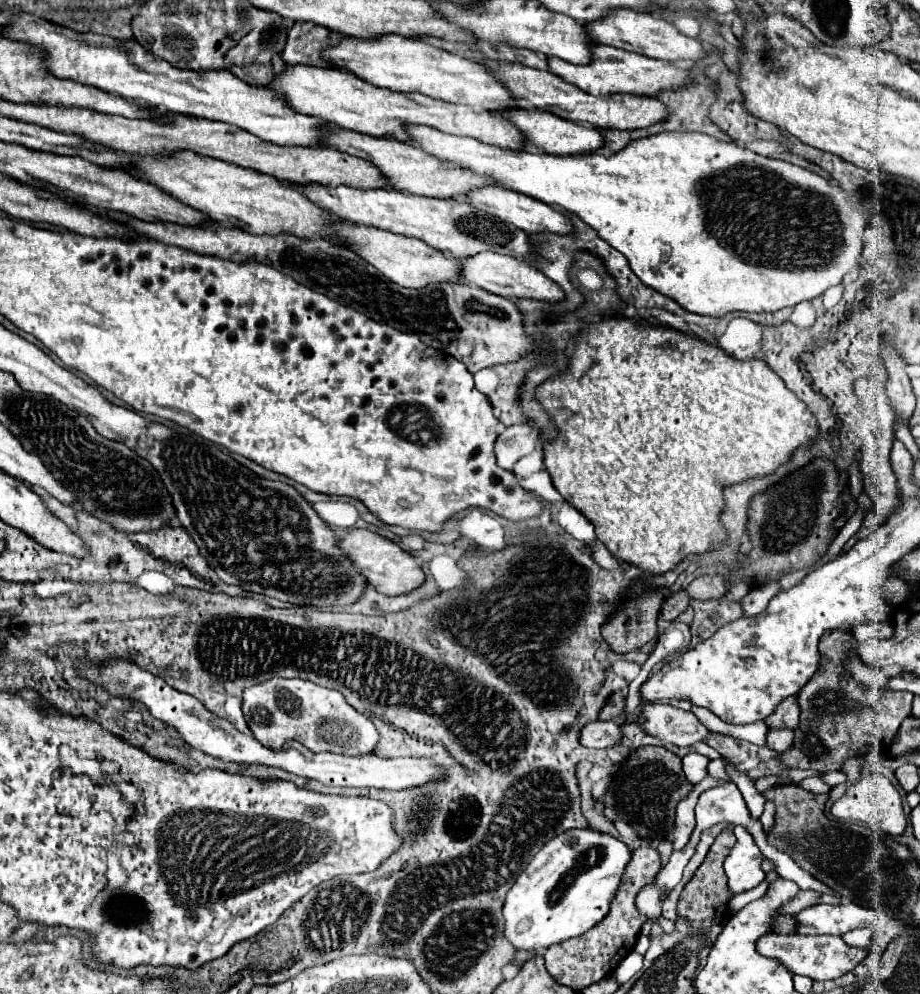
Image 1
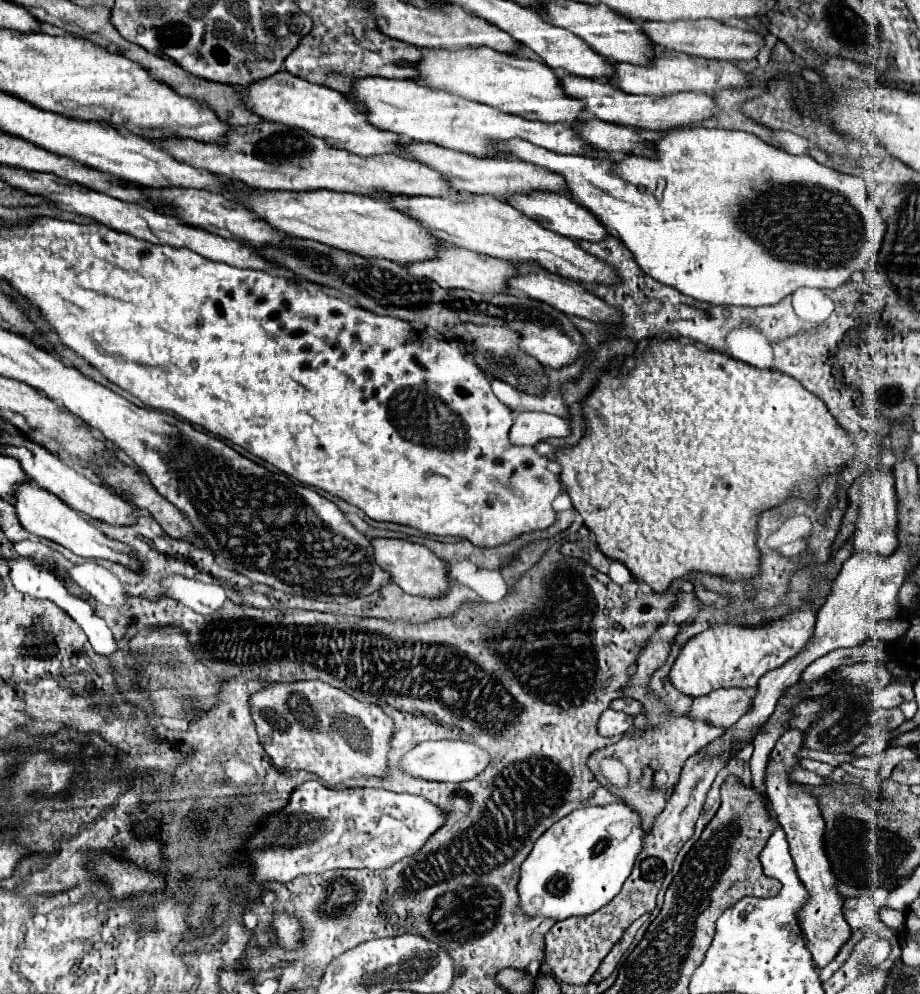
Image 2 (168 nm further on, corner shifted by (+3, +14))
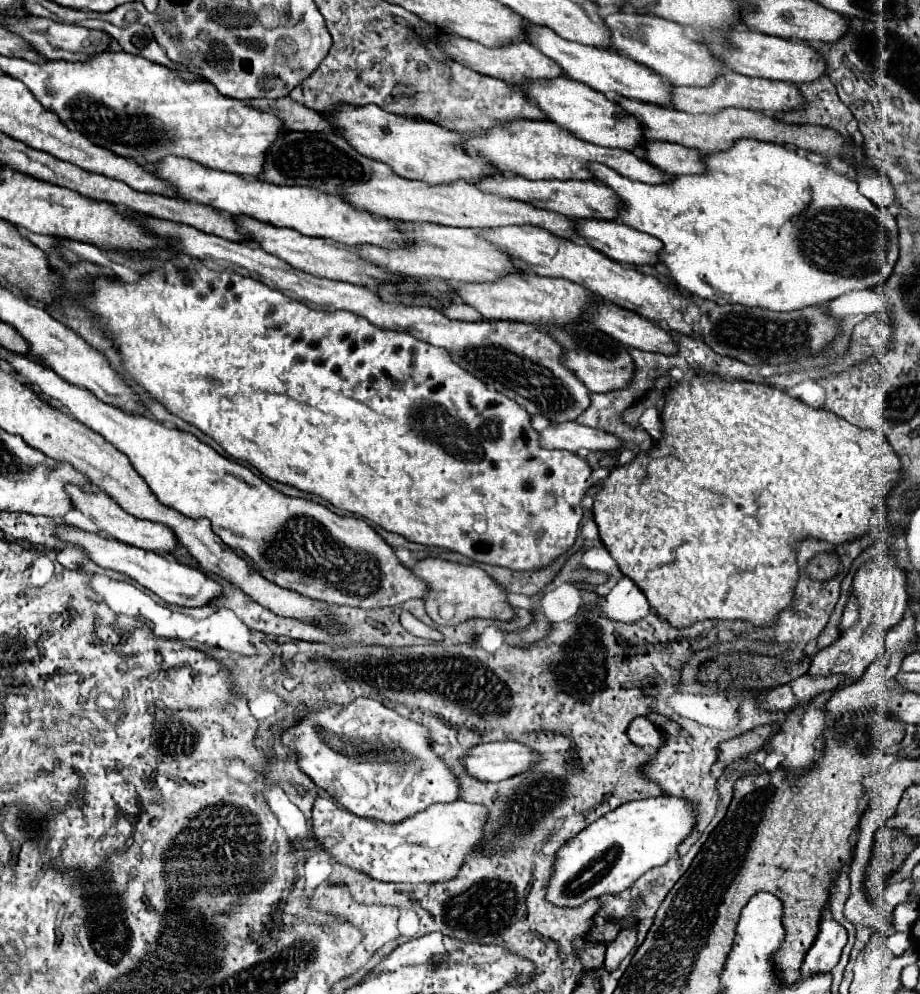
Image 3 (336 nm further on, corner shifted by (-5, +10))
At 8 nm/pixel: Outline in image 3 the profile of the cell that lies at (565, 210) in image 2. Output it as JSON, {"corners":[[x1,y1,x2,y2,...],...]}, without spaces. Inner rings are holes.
{"corners":[[574,219,574,221,576,221,576,237,586,239,590,247,608,255,610,259,618,263,628,263,628,265,656,265,658,263,658,251,662,249,662,243,656,237,636,231,634,227,628,227,618,221,602,221,602,219]]}

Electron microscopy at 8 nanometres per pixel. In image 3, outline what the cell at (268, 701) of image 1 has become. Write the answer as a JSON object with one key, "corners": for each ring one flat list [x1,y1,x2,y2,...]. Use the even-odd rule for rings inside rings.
{"corners":[[354,699,348,705,312,707,296,725,280,733,282,743,294,751,300,771,304,771,318,787,326,789,348,811,366,819,398,823,432,803,450,803,458,799,458,783,450,769,430,751,428,731,384,707,374,699]]}

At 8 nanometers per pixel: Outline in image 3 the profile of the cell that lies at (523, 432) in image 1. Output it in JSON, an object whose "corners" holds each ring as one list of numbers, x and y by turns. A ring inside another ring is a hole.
{"corners":[[570,421,570,423,550,423,550,427,542,429,540,445,544,445,546,449,566,449,574,453,582,447,588,451,618,449,620,441,614,435]]}

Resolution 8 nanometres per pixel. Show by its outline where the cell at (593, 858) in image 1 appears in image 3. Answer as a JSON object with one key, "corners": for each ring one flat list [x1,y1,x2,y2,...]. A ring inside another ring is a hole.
{"corners":[[650,797,616,807,568,839,556,853,546,899,556,907,580,907,602,895,618,895,648,869,664,865,694,827,694,805,678,797]]}

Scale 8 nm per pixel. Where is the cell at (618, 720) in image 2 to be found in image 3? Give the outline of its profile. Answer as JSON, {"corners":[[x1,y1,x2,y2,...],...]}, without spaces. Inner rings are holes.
{"corners":[[636,717,630,721,626,735,632,743,636,745,652,745,652,747,660,747,664,743,662,733,658,731,658,727,654,727,646,717]]}

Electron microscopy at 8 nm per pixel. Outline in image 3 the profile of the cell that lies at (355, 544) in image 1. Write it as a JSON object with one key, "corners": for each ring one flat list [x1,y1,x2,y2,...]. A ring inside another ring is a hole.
{"corners":[[426,557,416,561,410,571,428,585,428,597,424,597,426,611,436,625,458,625,472,617,490,619,512,619,514,611,506,601,506,591,496,585,482,569,474,565,462,565,444,561,438,557]]}

